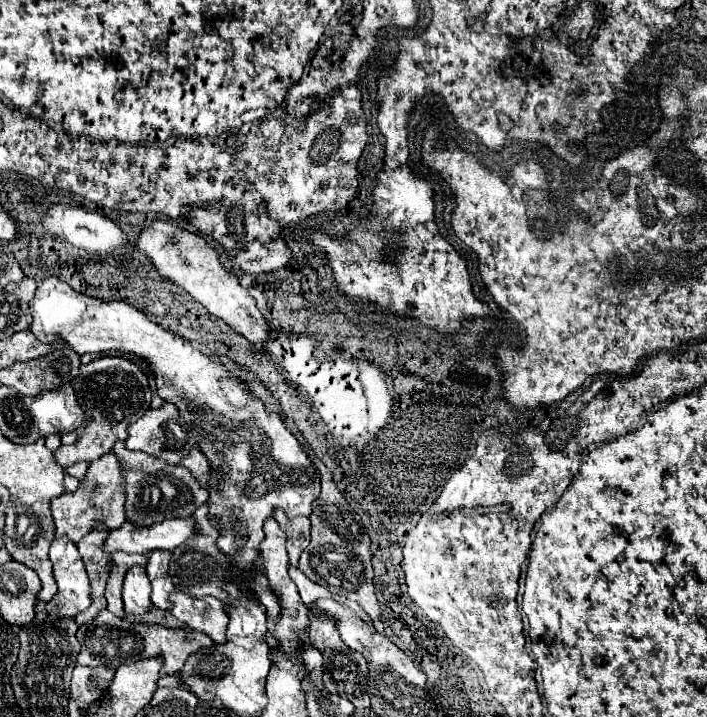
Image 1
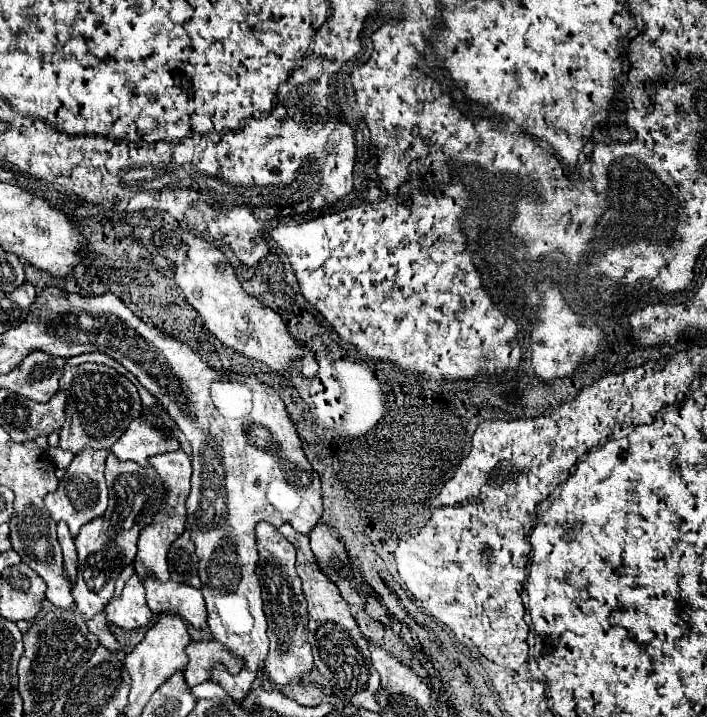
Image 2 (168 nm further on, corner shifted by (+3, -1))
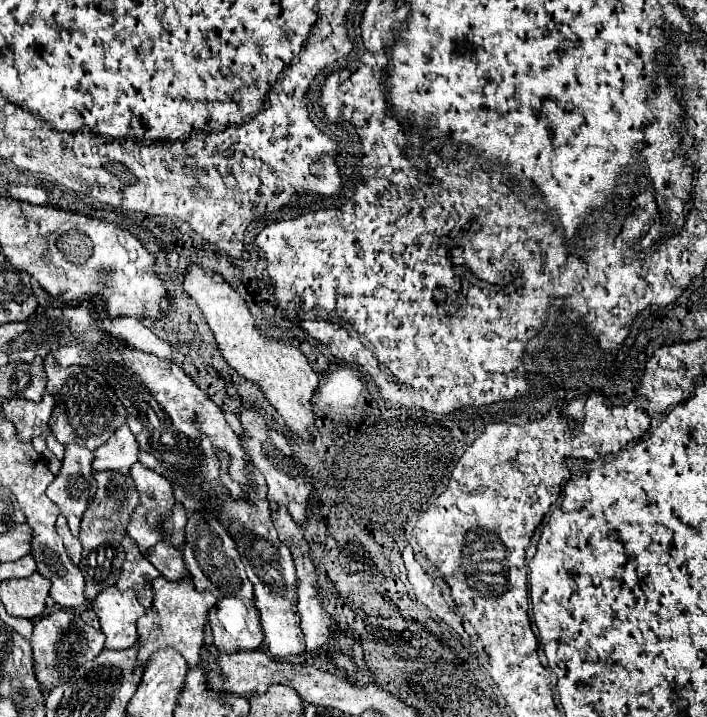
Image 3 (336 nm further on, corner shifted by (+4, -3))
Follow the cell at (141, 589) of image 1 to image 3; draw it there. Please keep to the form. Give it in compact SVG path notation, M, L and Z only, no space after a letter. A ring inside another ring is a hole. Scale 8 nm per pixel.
M116 586L106 588L94 598L92 608L98 616L100 630L106 634L104 648L126 650L136 644L136 622L144 616L144 606L140 606L136 592L120 592Z

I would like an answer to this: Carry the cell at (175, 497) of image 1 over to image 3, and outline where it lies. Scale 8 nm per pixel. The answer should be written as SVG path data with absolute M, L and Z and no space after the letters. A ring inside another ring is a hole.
M94 472L94 480L98 482L98 490L94 494L94 500L86 508L82 516L82 524L80 524L80 542L82 542L84 552L82 552L82 560L78 566L86 578L88 600L94 600L104 588L116 584L122 558L124 558L124 550L120 548L120 542L124 538L130 516L134 508L138 506L138 492L128 474Z

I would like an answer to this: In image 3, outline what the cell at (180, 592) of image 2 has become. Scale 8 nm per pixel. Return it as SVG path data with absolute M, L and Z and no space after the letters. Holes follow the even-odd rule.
M126 536L122 540L122 548L124 548L124 562L122 562L122 572L118 576L116 588L118 590L126 590L132 588L138 594L138 602L148 608L152 604L152 588L150 582L152 578L158 578L158 570L154 570L154 566L144 558L144 554L138 550L136 542Z

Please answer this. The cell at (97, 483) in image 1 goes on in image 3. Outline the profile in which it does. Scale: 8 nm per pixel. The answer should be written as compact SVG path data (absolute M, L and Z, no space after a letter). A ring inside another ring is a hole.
M78 444L66 446L66 456L62 460L62 470L46 490L48 498L58 504L60 512L66 516L68 526L74 536L80 532L80 518L94 498L96 482L92 478L92 458L94 454Z

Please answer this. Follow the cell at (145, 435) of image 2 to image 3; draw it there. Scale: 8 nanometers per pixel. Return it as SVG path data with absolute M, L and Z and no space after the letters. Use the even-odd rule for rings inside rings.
M122 424L114 436L110 436L98 450L94 450L92 470L114 470L120 474L128 474L130 466L138 460L138 442L126 424Z

